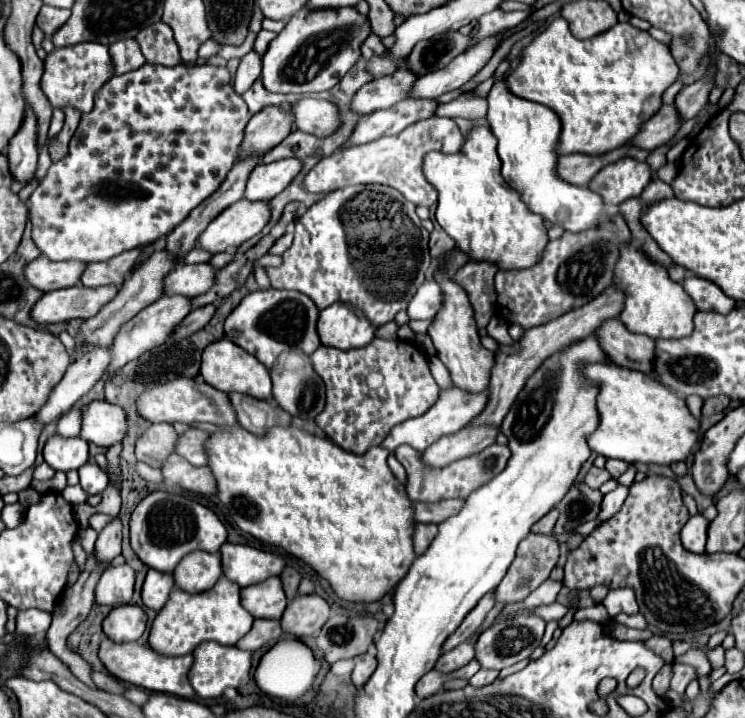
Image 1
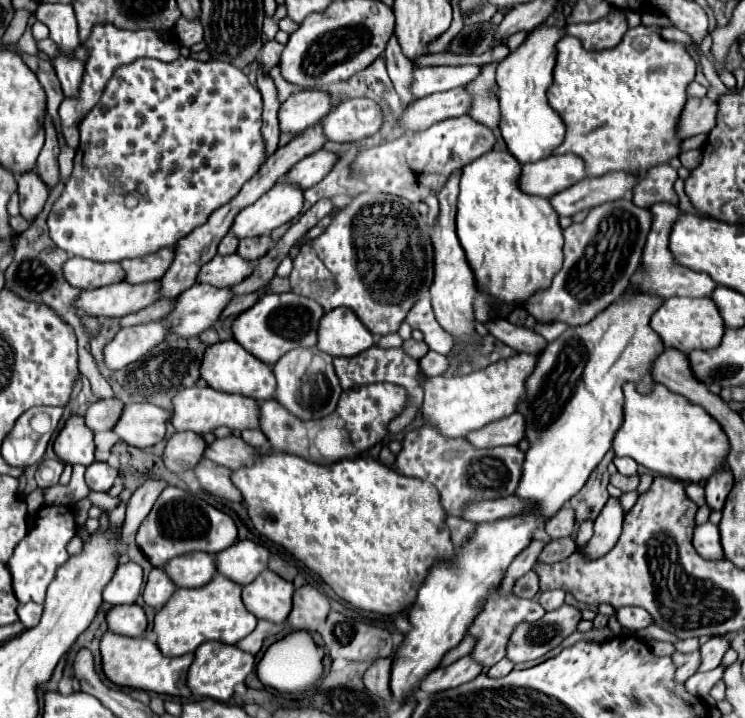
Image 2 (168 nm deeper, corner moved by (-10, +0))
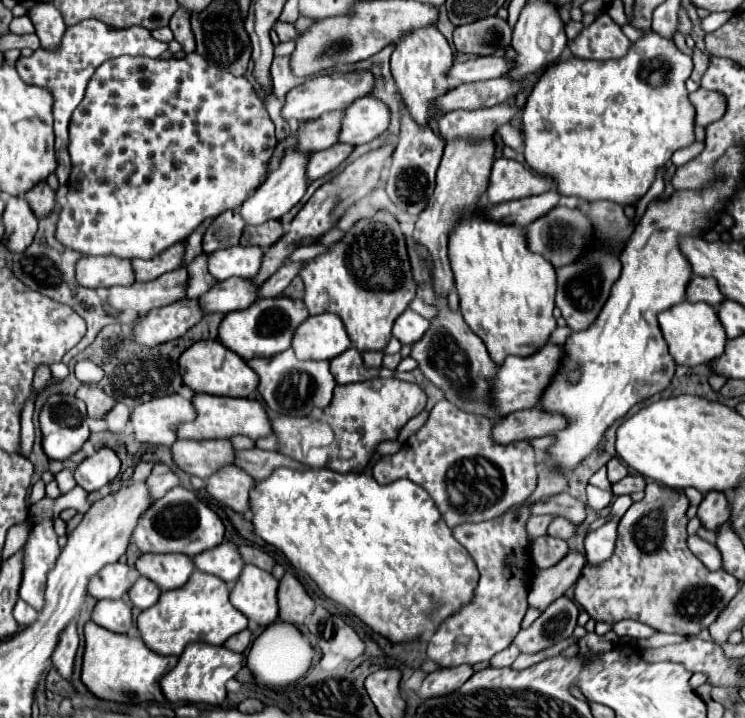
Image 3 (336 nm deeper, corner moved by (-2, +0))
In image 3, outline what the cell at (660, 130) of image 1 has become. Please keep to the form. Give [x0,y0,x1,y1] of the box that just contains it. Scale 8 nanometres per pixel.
[690,87,726,127]

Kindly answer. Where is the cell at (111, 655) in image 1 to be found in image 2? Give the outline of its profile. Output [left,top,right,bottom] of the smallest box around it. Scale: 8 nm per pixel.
[100,631,194,699]

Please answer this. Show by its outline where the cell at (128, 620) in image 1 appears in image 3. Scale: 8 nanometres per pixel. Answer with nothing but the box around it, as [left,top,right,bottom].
[92,601,132,633]

